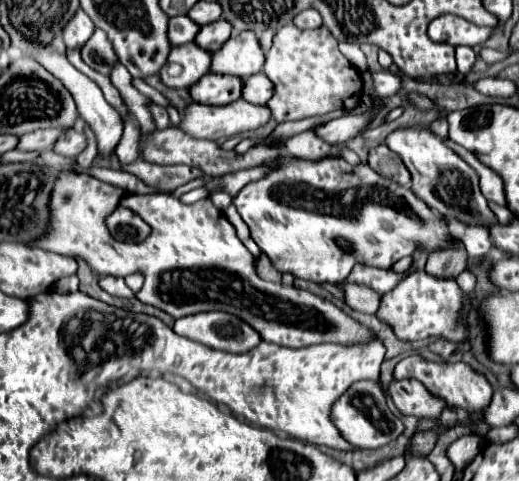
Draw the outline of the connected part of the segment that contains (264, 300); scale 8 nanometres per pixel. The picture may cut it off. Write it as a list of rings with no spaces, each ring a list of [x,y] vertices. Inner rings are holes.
[[[59,171],[55,189],[51,191],[51,221],[47,233],[45,237],[39,237],[39,241],[31,241],[29,247],[83,259],[101,277],[125,277],[129,271],[141,271],[145,275],[145,285],[135,297],[175,319],[199,311],[225,311],[247,321],[261,333],[263,341],[295,349],[317,343],[365,345],[377,339],[377,333],[371,327],[355,321],[331,301],[295,285],[263,281],[255,271],[253,255],[239,241],[235,227],[209,197],[185,205],[169,193],[125,195],[119,203],[151,225],[147,241],[119,243],[107,233],[105,217],[117,207],[117,187],[109,187],[107,195],[101,187],[67,183],[67,171]]]

